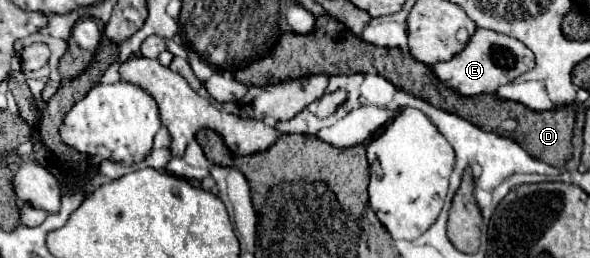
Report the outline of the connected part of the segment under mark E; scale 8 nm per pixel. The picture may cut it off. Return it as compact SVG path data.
M477 29L461 53L457 53L451 61L431 65L431 71L445 87L463 97L475 97L481 93L495 93L499 85L507 85L519 75L527 73L531 65L523 61L525 55L531 55L531 51L521 41L491 29Z

